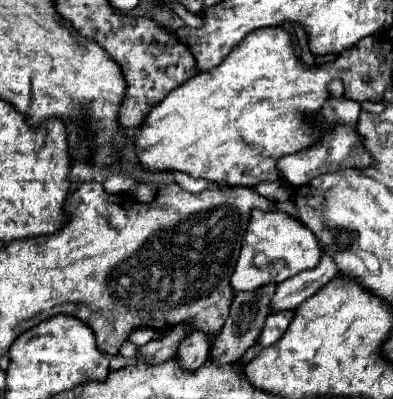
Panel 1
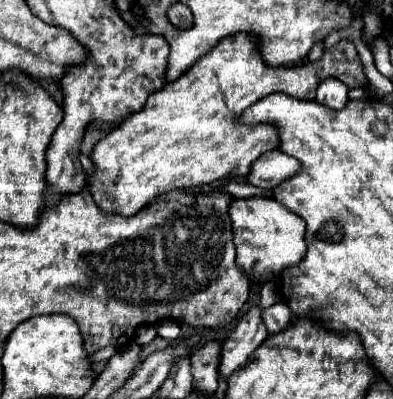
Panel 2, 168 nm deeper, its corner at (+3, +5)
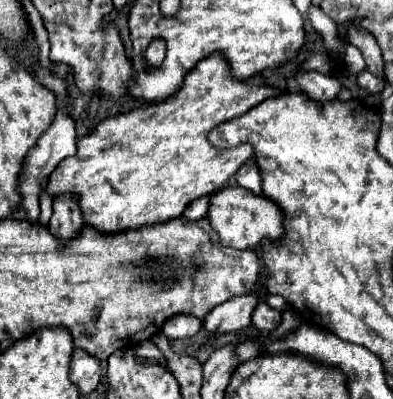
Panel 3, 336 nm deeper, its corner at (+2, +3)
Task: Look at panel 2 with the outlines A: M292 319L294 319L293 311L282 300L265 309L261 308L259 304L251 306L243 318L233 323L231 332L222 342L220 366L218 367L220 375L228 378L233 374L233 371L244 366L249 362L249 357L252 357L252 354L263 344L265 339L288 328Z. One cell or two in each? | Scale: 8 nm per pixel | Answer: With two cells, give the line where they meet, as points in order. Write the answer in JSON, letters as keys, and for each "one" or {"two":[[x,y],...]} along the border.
{"A":{"two":[[264,309],[260,317],[263,326],[270,334]]}}

